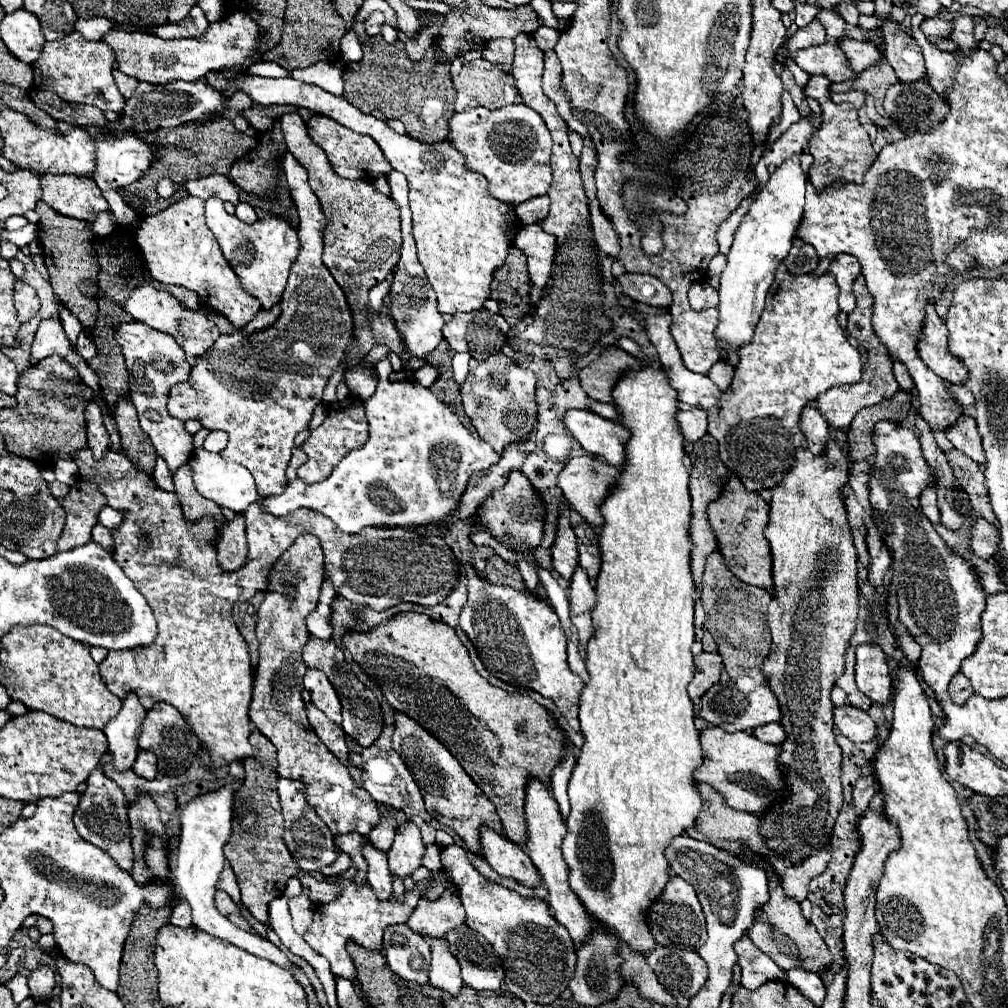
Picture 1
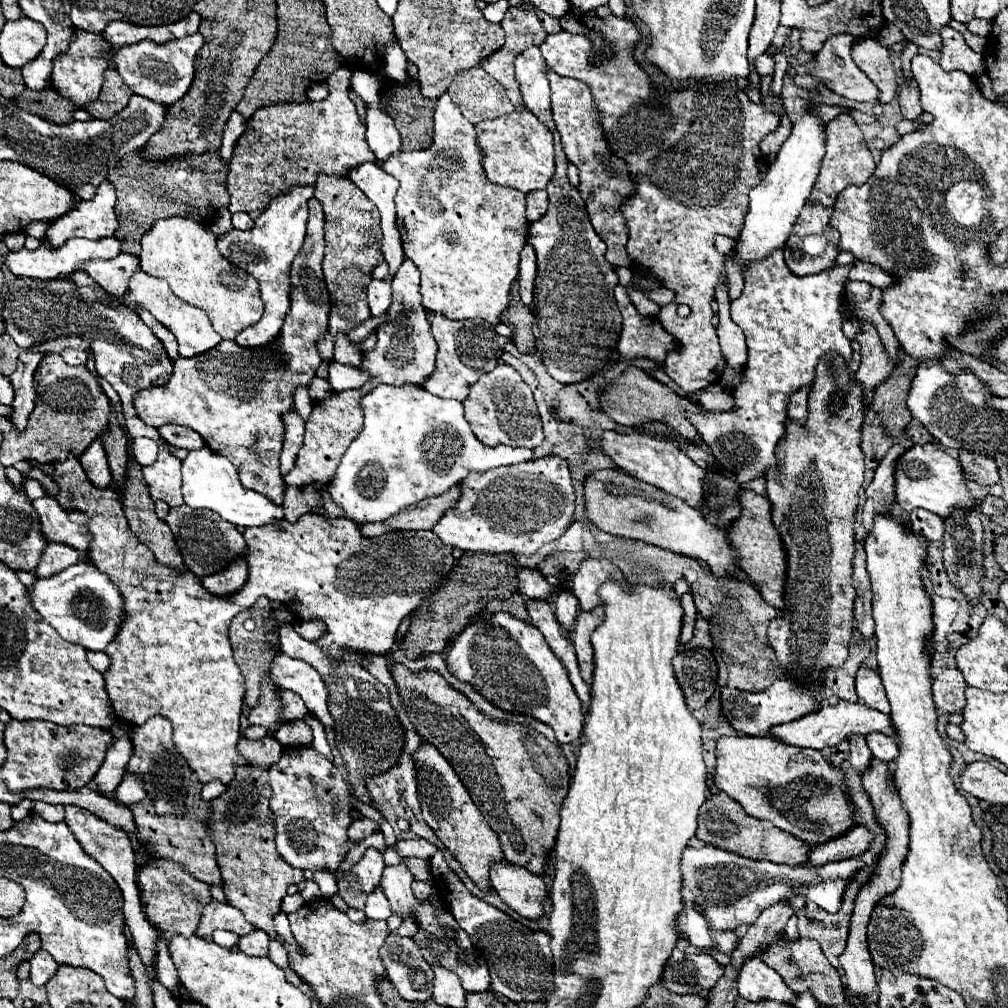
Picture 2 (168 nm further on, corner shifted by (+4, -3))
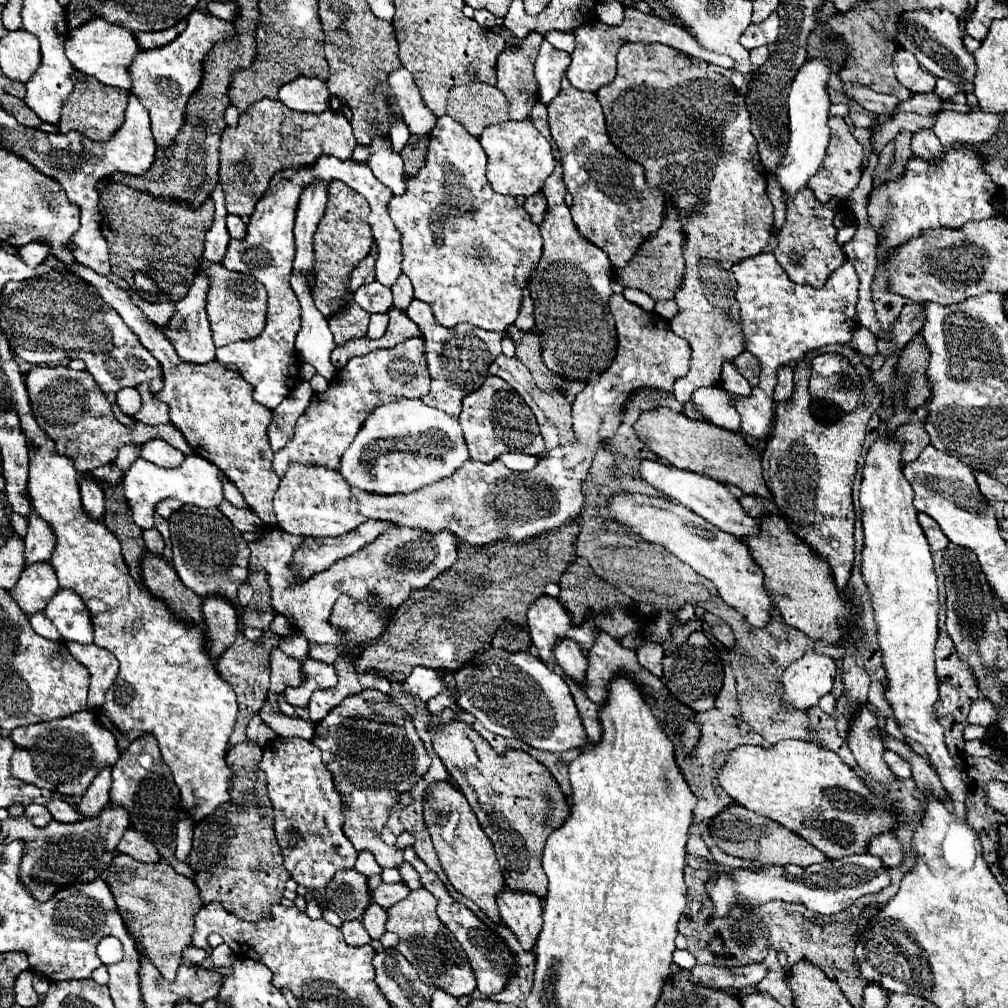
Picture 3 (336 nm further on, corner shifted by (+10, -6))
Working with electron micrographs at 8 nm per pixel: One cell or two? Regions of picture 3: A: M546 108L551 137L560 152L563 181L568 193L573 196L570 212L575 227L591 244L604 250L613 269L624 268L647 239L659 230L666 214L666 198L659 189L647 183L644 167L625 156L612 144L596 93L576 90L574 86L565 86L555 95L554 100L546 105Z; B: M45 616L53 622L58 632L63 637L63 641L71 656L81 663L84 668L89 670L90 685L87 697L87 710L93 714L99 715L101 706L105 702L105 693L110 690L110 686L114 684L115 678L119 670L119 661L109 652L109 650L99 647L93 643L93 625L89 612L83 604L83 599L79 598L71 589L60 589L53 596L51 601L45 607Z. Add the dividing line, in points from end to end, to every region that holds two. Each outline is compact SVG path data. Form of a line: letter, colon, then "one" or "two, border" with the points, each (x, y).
A: one
B: two, border (64, 641), (73, 640), (83, 644), (92, 643)

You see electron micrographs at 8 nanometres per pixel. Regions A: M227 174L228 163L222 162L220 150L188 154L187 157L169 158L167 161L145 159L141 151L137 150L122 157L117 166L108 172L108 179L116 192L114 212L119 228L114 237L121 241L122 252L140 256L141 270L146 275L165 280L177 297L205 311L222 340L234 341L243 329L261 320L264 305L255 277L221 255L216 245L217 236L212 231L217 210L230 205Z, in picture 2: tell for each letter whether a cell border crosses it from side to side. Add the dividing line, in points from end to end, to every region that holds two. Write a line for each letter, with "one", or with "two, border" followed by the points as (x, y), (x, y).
A: two, border (211, 226), (201, 223), (190, 214), (158, 218), (141, 236), (139, 241), (140, 255)

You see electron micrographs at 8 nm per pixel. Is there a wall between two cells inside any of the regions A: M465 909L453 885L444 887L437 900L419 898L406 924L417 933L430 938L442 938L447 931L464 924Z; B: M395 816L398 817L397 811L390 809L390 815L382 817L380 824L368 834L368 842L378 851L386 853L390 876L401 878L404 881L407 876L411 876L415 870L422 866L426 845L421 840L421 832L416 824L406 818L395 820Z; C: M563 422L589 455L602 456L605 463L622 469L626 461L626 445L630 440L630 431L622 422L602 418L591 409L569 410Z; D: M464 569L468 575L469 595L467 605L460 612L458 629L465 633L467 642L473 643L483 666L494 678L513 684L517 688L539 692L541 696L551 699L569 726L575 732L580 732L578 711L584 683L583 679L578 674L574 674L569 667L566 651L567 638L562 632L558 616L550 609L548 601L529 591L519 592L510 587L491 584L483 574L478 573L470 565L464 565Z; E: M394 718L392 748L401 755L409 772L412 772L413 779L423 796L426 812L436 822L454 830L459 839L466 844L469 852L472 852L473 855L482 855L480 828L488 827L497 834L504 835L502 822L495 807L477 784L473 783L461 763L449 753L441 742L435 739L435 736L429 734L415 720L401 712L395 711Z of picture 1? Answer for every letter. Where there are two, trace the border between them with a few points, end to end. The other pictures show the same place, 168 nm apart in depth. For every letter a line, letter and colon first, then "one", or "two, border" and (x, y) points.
A: one
B: two, border (399, 820), (392, 843), (385, 852)
C: one
D: one
E: one

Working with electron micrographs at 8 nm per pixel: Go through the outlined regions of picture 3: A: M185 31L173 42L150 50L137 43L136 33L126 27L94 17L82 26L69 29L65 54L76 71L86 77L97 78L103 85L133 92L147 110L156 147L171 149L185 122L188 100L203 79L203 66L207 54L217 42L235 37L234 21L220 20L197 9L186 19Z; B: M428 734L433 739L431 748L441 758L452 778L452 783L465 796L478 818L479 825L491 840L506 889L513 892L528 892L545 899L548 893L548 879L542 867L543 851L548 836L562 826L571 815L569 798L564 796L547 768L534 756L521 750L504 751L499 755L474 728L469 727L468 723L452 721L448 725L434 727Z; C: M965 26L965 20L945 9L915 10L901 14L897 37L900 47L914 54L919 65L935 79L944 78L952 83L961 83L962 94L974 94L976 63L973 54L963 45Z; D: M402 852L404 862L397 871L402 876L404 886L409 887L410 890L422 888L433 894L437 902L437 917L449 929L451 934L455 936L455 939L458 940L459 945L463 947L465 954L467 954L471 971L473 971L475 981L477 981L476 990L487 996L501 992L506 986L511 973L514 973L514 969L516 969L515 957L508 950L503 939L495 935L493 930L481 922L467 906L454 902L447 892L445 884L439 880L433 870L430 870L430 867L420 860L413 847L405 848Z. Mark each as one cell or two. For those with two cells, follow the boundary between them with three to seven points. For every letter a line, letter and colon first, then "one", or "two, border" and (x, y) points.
A: two, border (141, 48), (128, 69), (132, 82), (130, 91)
B: one
C: one
D: two, border (404, 862), (406, 861), (418, 873), (422, 887)

